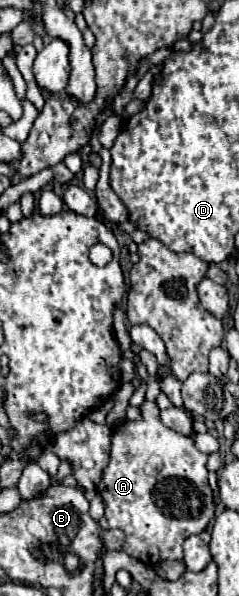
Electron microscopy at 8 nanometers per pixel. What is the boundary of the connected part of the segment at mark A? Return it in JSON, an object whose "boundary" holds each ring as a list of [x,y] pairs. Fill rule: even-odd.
{"boundary":[[[145,400],[141,406],[141,420],[127,420],[113,430],[109,466],[105,468],[101,486],[97,488],[105,502],[103,528],[119,528],[125,532],[123,550],[147,566],[161,560],[183,560],[183,542],[193,534],[201,534],[215,516],[213,492],[207,484],[207,454],[195,448],[195,432],[189,436],[167,428],[159,420],[159,406],[155,400]]]}

